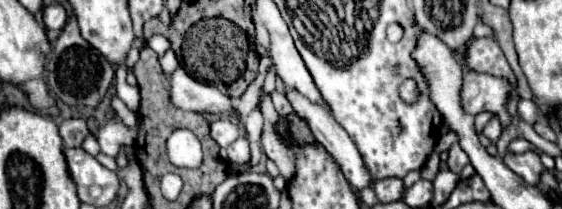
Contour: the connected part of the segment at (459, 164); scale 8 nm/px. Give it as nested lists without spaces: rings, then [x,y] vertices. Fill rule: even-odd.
[[[454,143],[448,153],[450,153],[450,157],[448,157],[448,167],[450,167],[450,171],[454,171],[454,173],[460,173],[460,171],[464,169],[464,165],[470,161],[468,155],[462,151],[462,147],[460,147],[458,143]]]

